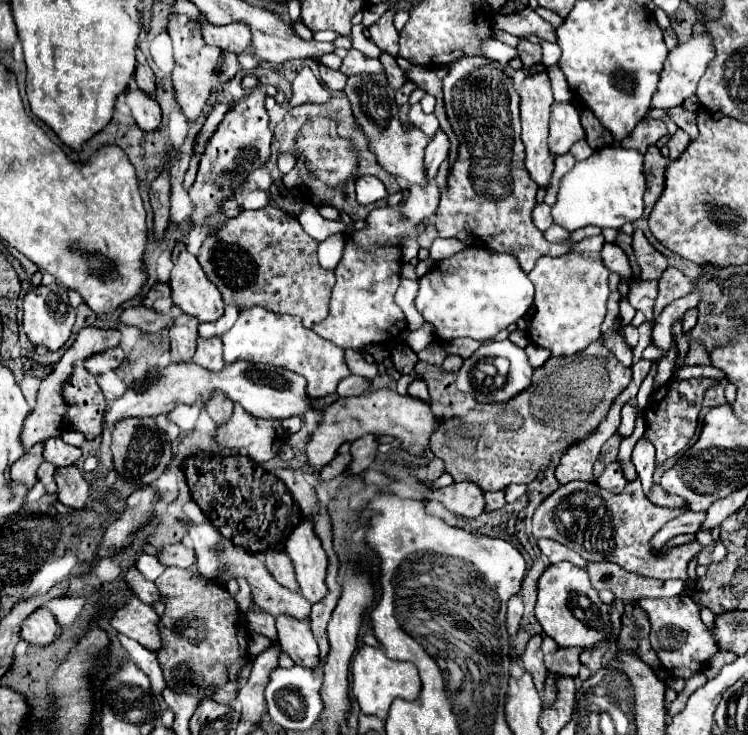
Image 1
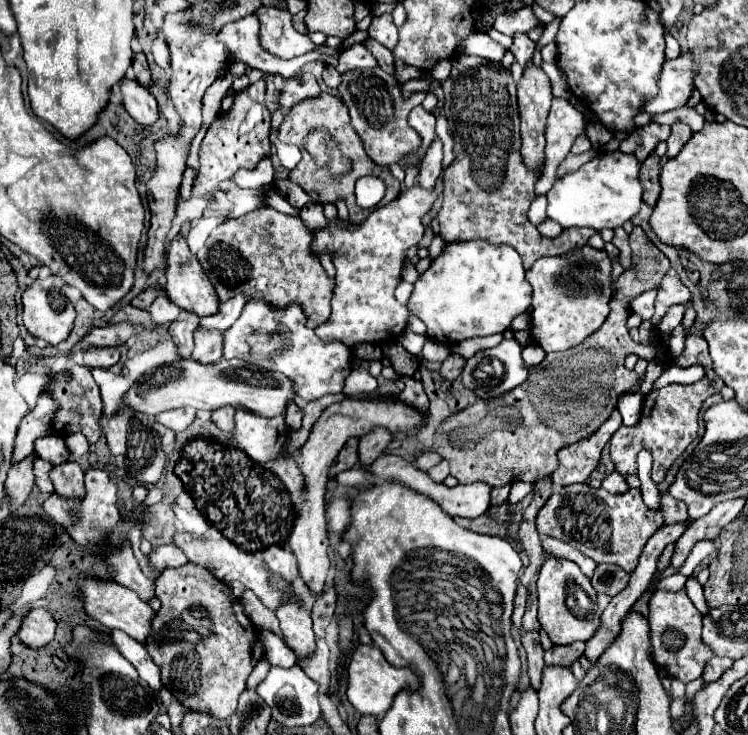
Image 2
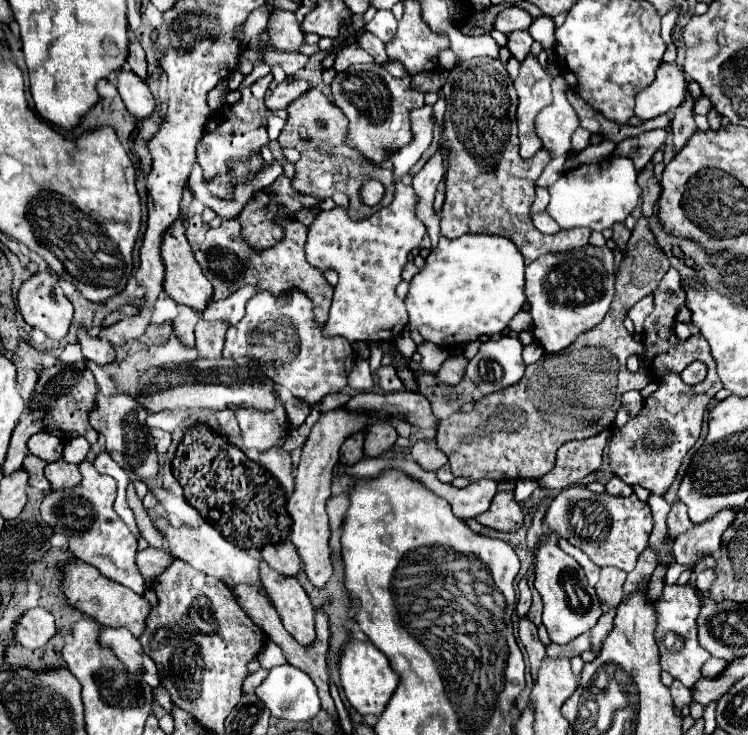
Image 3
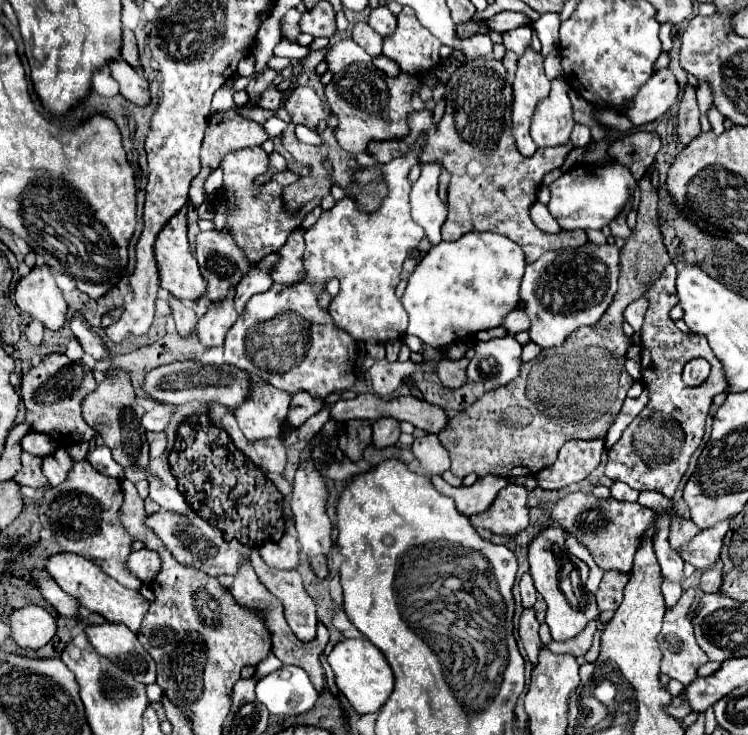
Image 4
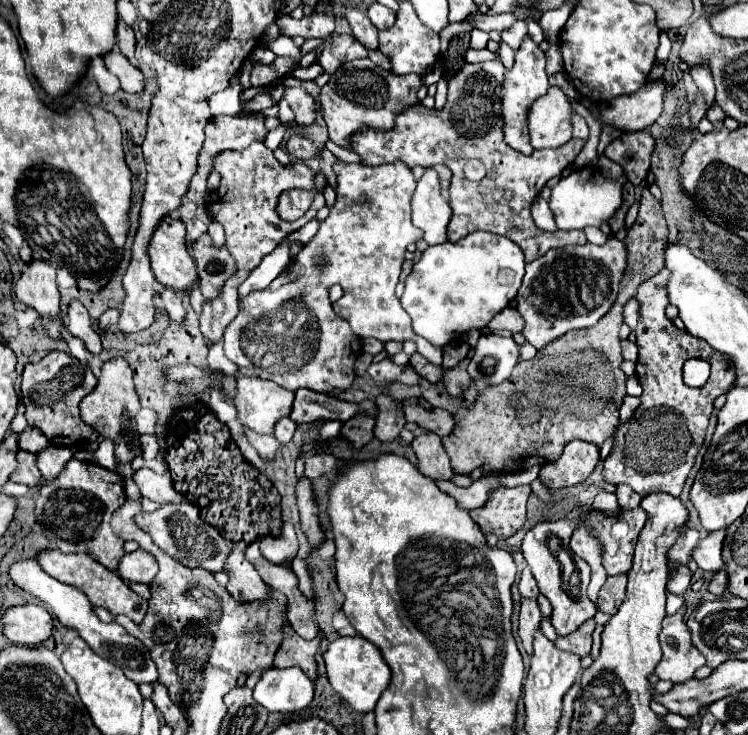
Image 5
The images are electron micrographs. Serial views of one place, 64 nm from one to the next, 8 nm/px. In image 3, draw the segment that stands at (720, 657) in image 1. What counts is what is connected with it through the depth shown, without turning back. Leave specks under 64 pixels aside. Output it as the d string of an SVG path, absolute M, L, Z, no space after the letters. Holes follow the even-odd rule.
M710 658L710 660L702 666L702 676L706 676L706 678L716 678L716 676L722 672L722 668L724 668L726 664L728 664L728 662L724 662L724 660Z

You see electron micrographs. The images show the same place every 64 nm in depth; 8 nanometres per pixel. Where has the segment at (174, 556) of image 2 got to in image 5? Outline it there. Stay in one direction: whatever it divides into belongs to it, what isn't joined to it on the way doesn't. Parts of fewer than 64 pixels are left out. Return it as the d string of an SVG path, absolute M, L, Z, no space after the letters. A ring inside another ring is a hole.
M144 550L124 554L116 568L116 574L122 580L140 582L140 584L150 584L150 580L156 576L156 572L158 572L158 564L156 564L154 556Z

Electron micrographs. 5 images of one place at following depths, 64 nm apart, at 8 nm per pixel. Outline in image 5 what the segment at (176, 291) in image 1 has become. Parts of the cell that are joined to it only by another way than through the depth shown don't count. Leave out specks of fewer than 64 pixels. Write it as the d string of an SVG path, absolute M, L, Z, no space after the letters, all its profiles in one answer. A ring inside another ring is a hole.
M164 216L148 244L154 276L174 290L186 290L190 282L196 282L196 266L186 250L184 232L184 224L178 218Z

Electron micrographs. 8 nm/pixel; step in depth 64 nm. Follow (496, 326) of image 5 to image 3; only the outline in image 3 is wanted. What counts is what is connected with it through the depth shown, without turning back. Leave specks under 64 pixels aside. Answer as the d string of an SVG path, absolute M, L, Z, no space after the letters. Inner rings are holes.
M520 310L512 320L510 320L510 324L508 324L508 328L512 330L512 332L522 332L522 330L530 330L530 324L532 324L532 318L530 318L530 314L528 312L524 312L524 310Z

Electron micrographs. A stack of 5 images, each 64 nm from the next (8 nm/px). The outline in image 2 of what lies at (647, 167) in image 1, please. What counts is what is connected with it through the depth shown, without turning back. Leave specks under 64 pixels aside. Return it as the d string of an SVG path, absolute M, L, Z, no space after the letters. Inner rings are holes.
M652 152L640 168L640 184L644 188L644 202L648 206L654 206L660 196L658 178L660 178L660 158Z

